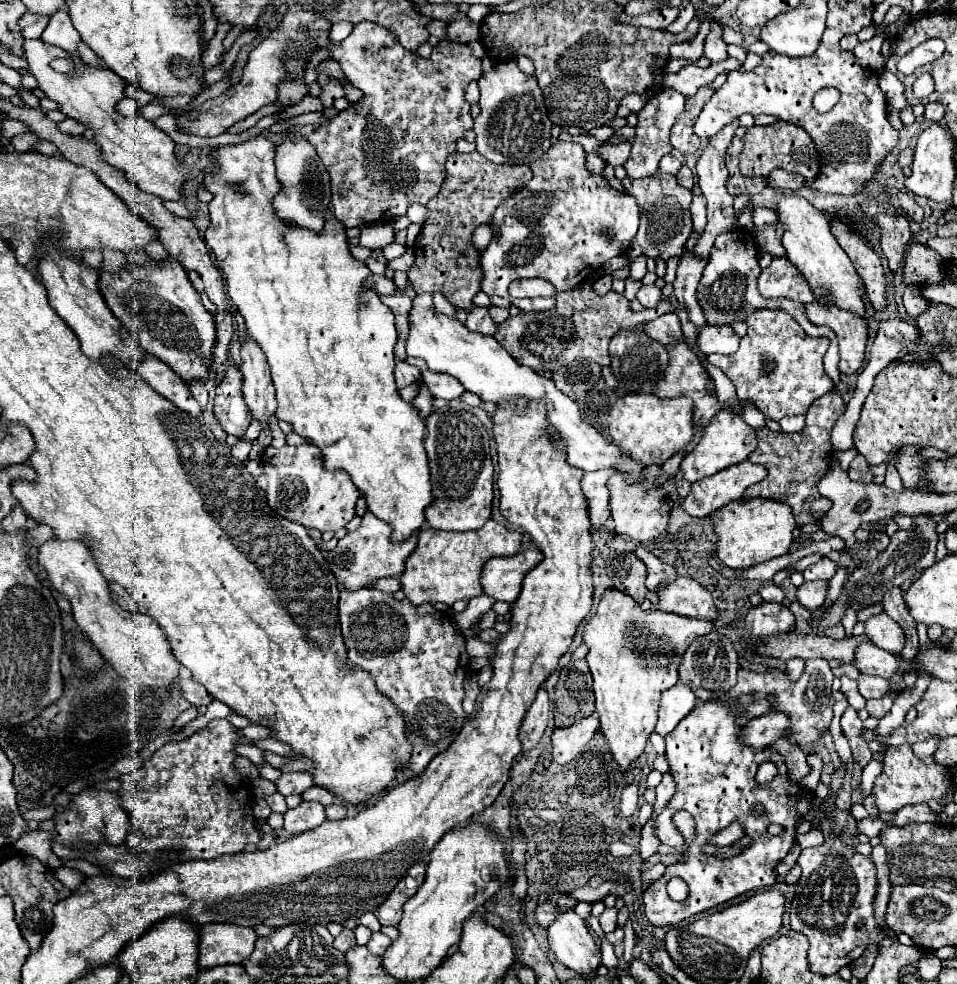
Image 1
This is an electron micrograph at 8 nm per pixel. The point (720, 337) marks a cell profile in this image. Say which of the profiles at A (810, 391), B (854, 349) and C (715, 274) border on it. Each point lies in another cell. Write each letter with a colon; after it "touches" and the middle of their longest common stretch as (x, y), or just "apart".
A: touches (728, 353)
B: apart
C: touches (718, 325)

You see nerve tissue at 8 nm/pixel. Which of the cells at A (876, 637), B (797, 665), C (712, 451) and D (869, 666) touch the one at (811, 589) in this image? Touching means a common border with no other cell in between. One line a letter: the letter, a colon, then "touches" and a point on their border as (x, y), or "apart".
A: apart
B: apart
C: apart
D: apart

